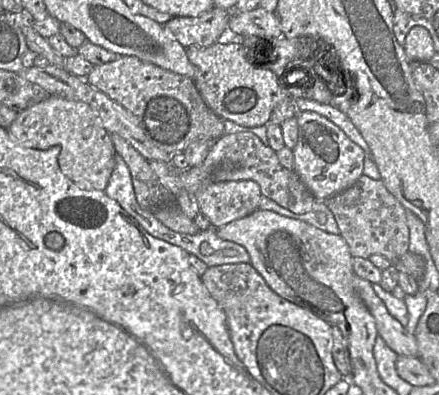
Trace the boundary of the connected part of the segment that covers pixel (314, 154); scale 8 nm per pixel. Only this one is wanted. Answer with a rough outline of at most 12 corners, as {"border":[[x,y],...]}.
{"border":[[299,111],[294,171],[317,200],[353,185],[364,150]]}

